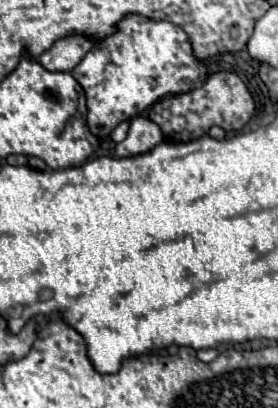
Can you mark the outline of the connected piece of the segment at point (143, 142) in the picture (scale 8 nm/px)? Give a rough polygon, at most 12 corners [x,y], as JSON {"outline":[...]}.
{"outline":[[133,117],[117,157],[143,155],[163,141],[147,117]]}

